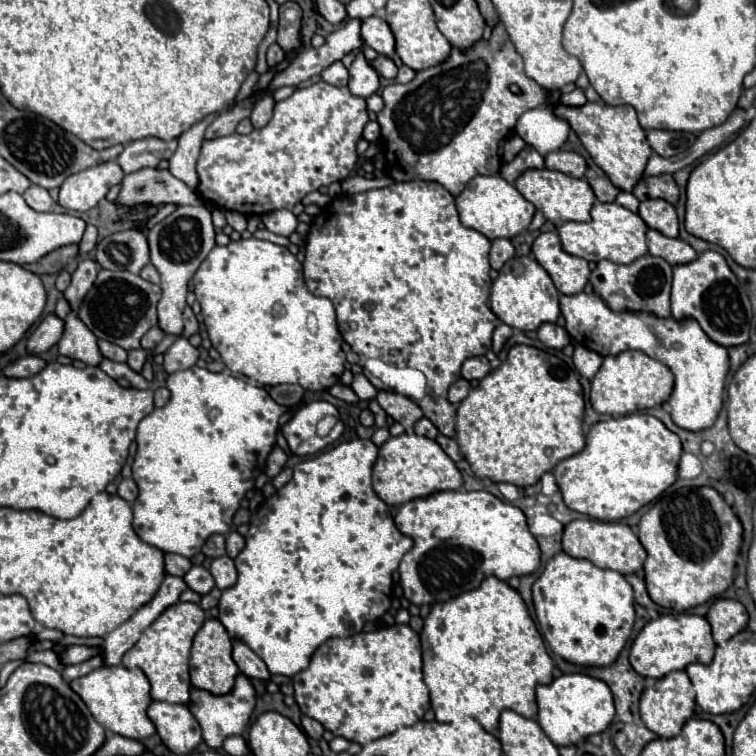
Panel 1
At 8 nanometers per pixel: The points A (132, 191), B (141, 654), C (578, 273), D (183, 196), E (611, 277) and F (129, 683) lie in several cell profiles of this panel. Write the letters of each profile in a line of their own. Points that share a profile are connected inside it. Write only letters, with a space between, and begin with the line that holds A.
A D
B
C
E
F

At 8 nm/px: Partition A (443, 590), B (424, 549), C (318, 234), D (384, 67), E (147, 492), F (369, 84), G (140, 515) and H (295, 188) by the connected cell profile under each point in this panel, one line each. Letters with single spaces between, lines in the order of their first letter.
A B
C
D
E G
F
H

